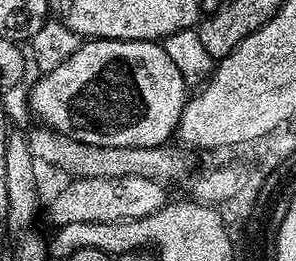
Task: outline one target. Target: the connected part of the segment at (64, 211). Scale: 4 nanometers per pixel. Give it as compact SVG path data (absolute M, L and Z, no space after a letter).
M142 175L129 177L78 177L67 182L69 185L48 205L48 217L53 226L68 223L114 224L116 221L136 221L154 215L170 197L165 182L142 179Z

